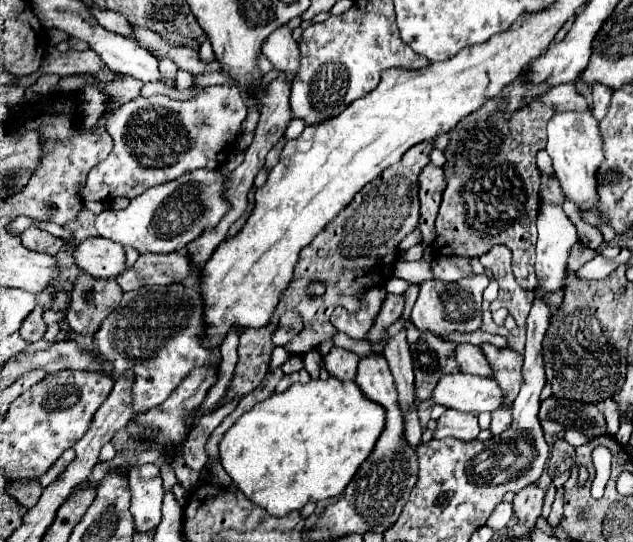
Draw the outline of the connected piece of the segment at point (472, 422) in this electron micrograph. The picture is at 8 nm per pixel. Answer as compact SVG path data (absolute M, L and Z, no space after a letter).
M458 412L456 420L438 420L438 426L434 430L434 438L454 436L458 440L474 440L478 436L478 416L470 412Z

